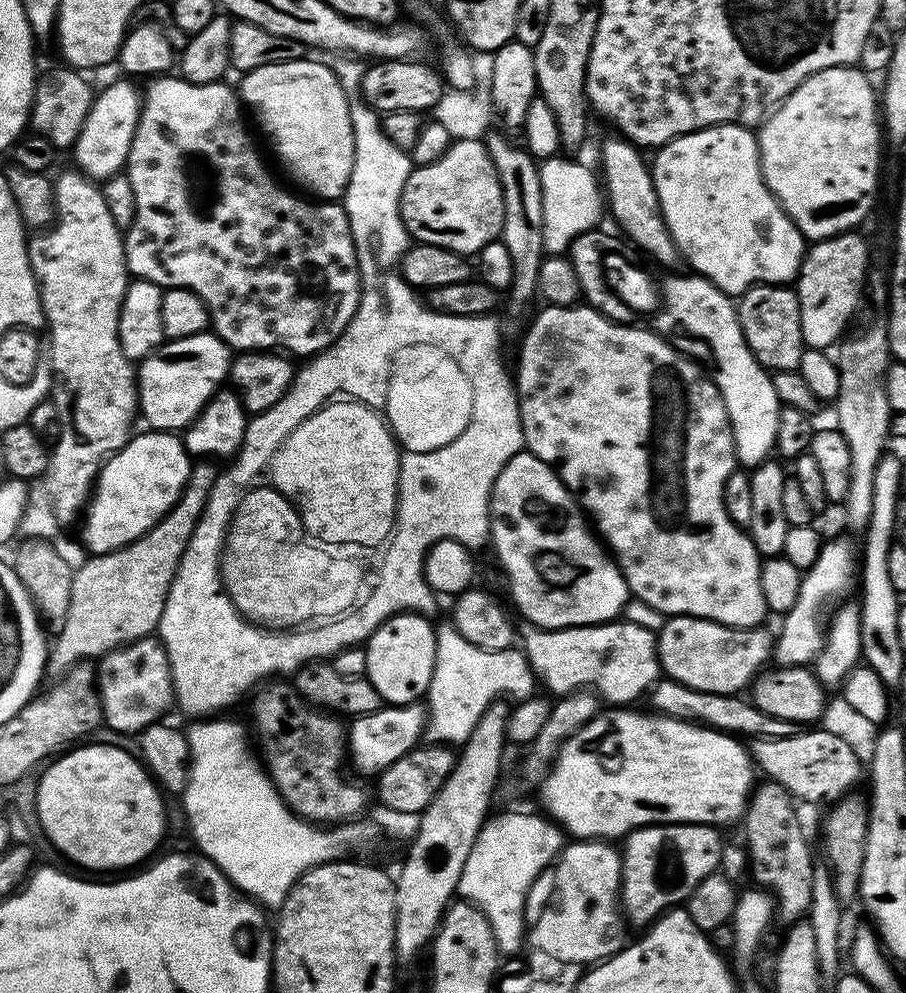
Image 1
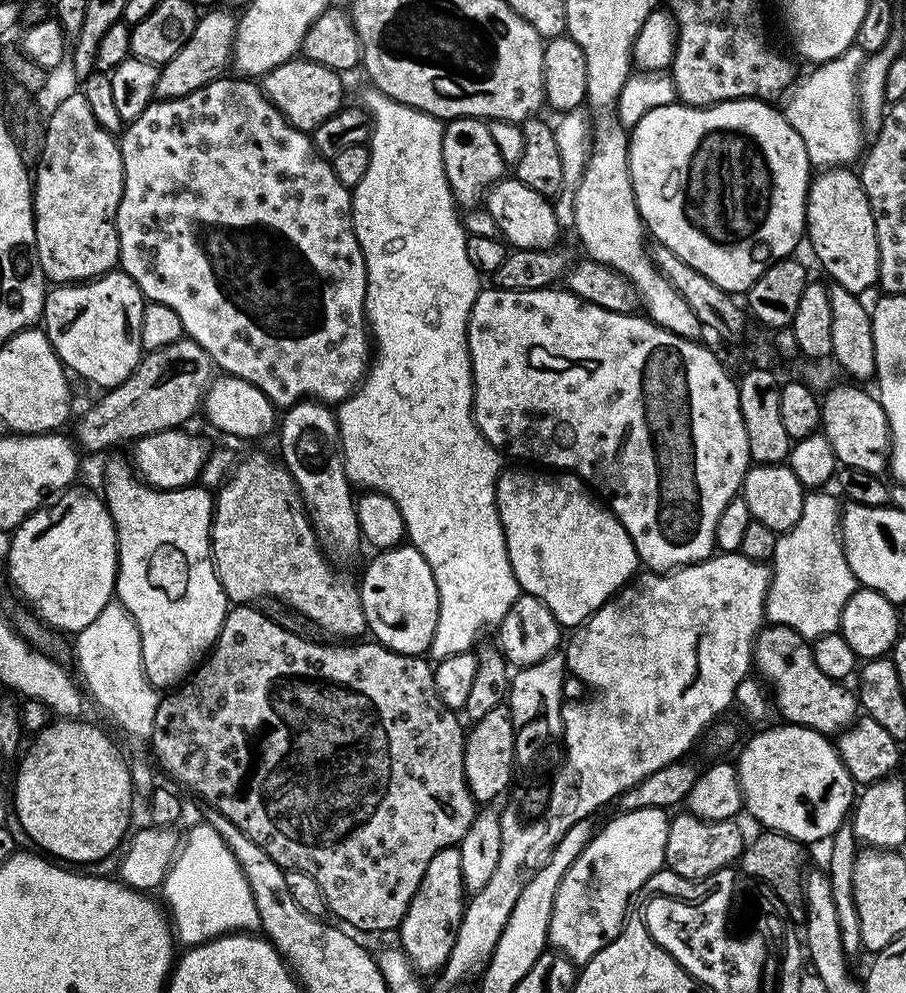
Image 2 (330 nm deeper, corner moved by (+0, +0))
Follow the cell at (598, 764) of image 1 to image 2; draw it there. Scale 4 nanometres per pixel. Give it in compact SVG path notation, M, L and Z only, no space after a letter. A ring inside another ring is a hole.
M787 722L781 725L750 737L740 752L740 764L735 765L735 770L740 777L743 807L764 824L760 826L798 840L801 845L828 840L845 827L853 811L852 775L825 733Z

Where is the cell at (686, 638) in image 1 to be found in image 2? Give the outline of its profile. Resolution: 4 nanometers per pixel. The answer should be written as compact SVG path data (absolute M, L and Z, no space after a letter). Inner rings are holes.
M768 624L761 628L756 635L752 658L755 671L760 671L759 679L774 693L775 707L776 704L780 707L787 723L815 732L839 734L857 719L857 693L847 692L841 681L827 677L814 660L812 644L802 639L794 630L781 624Z

